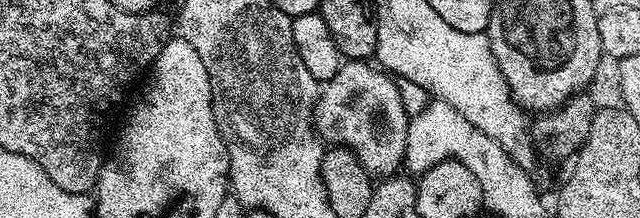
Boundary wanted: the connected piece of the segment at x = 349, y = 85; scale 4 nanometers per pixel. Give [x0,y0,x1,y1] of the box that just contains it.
[314,60,410,179]

